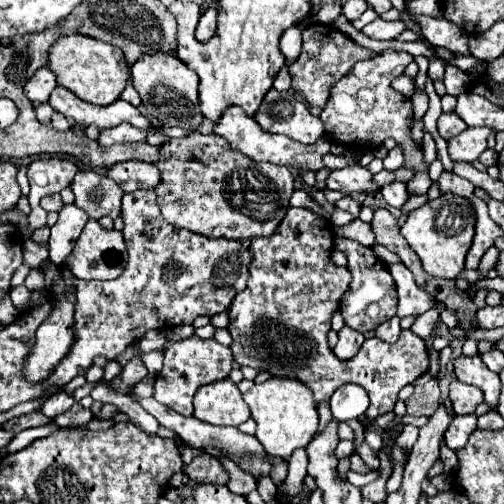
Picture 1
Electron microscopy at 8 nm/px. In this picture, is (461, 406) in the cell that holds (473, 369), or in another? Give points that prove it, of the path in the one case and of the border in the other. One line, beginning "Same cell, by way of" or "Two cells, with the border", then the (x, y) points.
Two cells, with the border (456, 379), (460, 380), (461, 382), (464, 382), (465, 384), (470, 384), (476, 386), (477, 388), (480, 388), (484, 394), (484, 401)

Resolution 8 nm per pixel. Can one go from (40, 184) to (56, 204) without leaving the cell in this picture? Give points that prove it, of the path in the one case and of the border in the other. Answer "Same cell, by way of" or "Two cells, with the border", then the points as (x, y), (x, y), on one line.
Two cells, with the border (49, 214), (40, 205), (40, 201), (45, 196), (52, 196), (53, 194), (60, 193)

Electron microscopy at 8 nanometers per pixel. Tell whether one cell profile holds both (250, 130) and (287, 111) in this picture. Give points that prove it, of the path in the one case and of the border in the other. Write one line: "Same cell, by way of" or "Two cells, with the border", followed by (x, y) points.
Two cells, with the border (254, 117), (265, 132), (282, 134), (297, 142), (301, 142), (301, 144), (316, 144), (317, 140), (324, 137)

